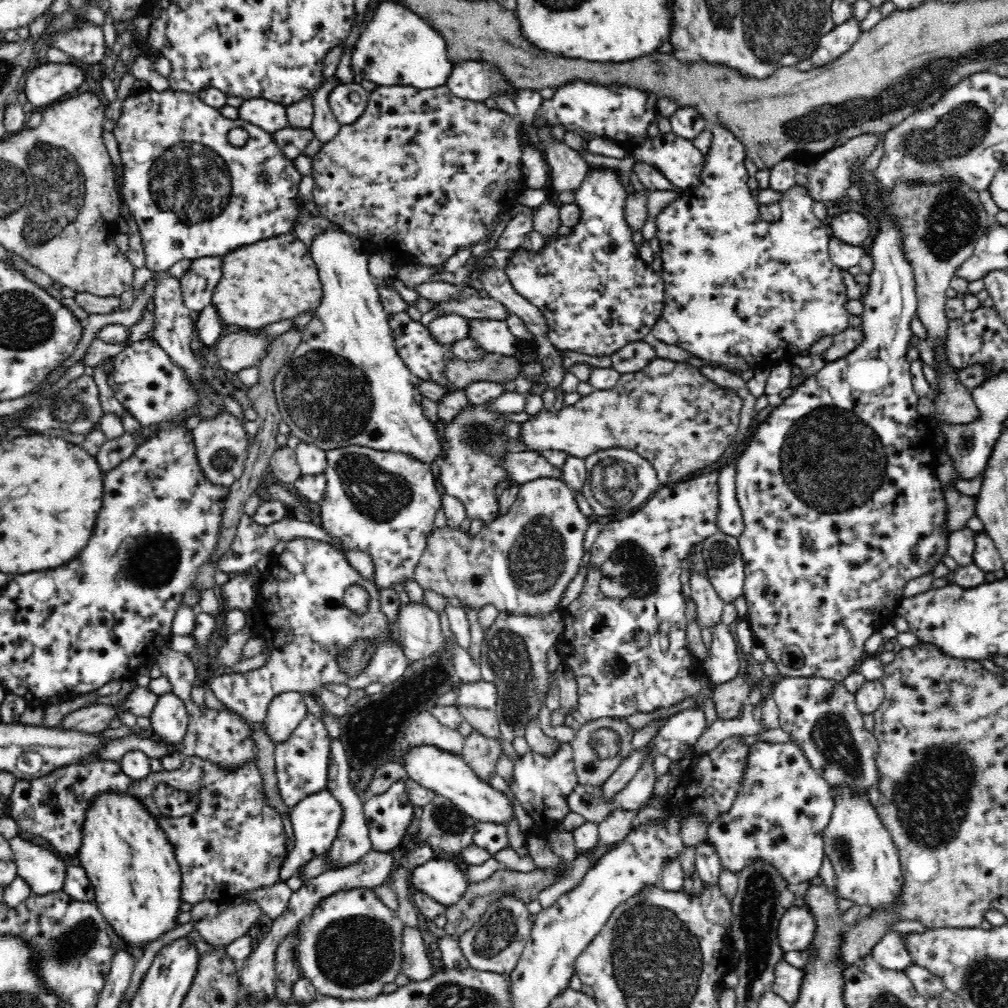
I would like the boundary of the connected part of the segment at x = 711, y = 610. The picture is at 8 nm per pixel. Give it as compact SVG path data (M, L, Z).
M689 569L691 600L697 606L697 620L702 627L708 627L721 620L721 612L725 602L718 597L712 584L700 572Z

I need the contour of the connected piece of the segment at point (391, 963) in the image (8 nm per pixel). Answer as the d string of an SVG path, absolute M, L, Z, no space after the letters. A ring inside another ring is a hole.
M358 887L333 892L325 899L319 900L313 908L313 911L308 916L300 919L299 922L300 924L291 933L294 935L294 939L296 939L296 944L294 944L294 965L300 971L300 979L307 980L312 984L312 987L316 989L318 997L331 997L340 1001L372 999L382 994L383 986L388 984L388 982L393 982L396 976L400 974L400 962L402 962L402 931L404 930L404 924L396 917L394 911L388 909L388 907L380 902L374 891L370 888Z

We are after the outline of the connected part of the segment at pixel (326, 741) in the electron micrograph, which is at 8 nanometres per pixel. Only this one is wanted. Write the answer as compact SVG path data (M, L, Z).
M308 713L304 719L292 735L276 743L274 747L277 786L284 804L290 808L304 797L323 791L328 786L332 739L328 735L325 724L314 715Z

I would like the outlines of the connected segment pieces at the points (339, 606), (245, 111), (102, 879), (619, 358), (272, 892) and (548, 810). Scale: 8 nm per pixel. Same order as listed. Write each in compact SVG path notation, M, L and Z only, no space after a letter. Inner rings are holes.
M294 537L276 550L260 567L260 582L256 582L258 596L244 611L249 623L254 628L254 636L262 641L261 653L266 654L263 665L243 673L231 673L225 677L219 676L208 681L218 702L225 708L241 714L250 723L264 723L268 704L280 693L294 691L315 696L320 690L326 689L328 684L346 684L353 690L364 688L368 684L388 685L401 678L409 667L410 660L404 654L402 647L390 635L390 621L379 603L378 589L374 583L363 577L347 563L340 550L332 546L312 540L308 537ZM360 586L368 593L368 606L360 613L346 605L345 595L348 588ZM356 642L369 642L373 653L359 673L350 675L342 671L340 658L348 652Z
M248 99L238 108L240 118L268 132L276 132L288 126L286 106L272 100Z
M100 791L88 803L84 811L80 846L75 858L88 875L95 892L95 903L104 915L107 923L112 925L120 939L128 947L148 944L164 936L164 932L176 926L176 916L180 913L181 871L172 845L168 842L164 829L156 817L148 811L136 795L116 791Z
M634 341L611 354L612 367L621 375L642 370L650 360L654 360L654 349L645 341Z
M281 880L270 888L260 888L250 894L246 892L244 897L252 898L254 903L259 906L259 910L274 921L276 918L280 918L286 910L292 893L293 891L286 885L286 882Z
M561 742L552 754L538 754L531 750L513 760L512 779L507 785L526 816L533 821L532 827L526 831L526 841L533 834L534 838L543 838L546 841L548 834L562 827L564 817L571 811L568 807L568 796L577 786L573 755L571 743Z

